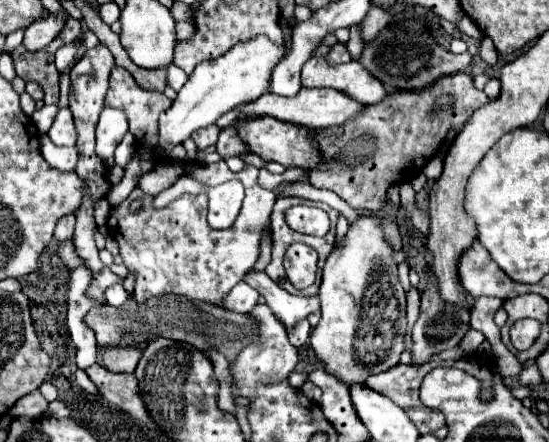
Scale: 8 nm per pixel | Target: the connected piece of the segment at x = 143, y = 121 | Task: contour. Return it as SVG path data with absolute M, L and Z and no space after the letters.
M114 67L112 75L110 75L110 89L106 93L106 101L104 107L112 107L112 109L120 109L126 113L128 123L130 123L130 133L136 137L138 143L148 143L154 149L158 149L158 115L168 109L172 105L172 99L168 99L164 93L158 91L146 91L142 89L136 79L124 69L124 67Z

